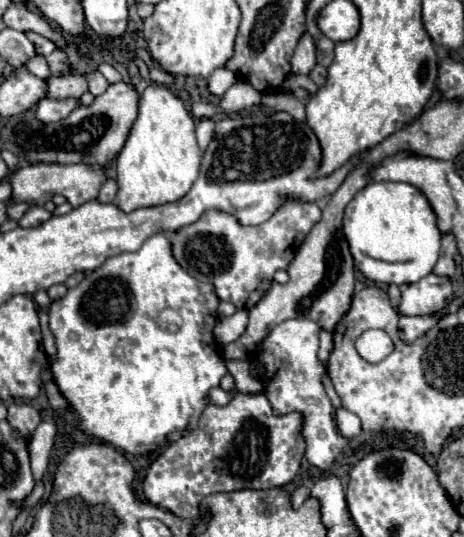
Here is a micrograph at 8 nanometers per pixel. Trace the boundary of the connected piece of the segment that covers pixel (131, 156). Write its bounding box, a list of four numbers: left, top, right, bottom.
[116,84,200,212]

